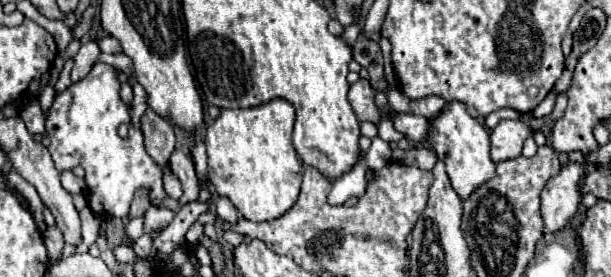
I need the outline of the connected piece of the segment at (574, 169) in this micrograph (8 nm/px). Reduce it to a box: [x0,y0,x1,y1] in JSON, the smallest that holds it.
[541,160,587,232]

